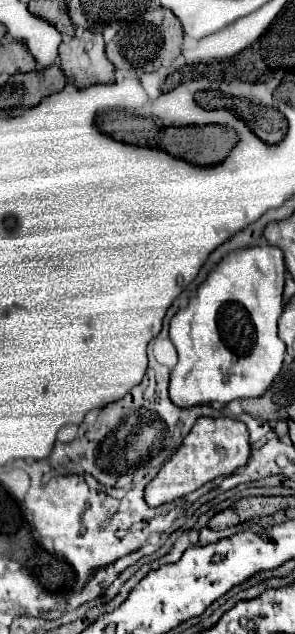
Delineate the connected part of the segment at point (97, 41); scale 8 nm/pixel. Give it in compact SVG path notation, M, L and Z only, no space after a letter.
M83 30L59 46L61 70L77 88L113 82L113 64L105 56L101 32Z

